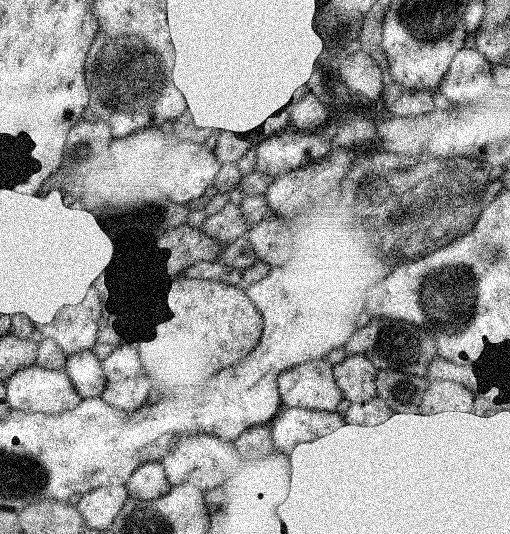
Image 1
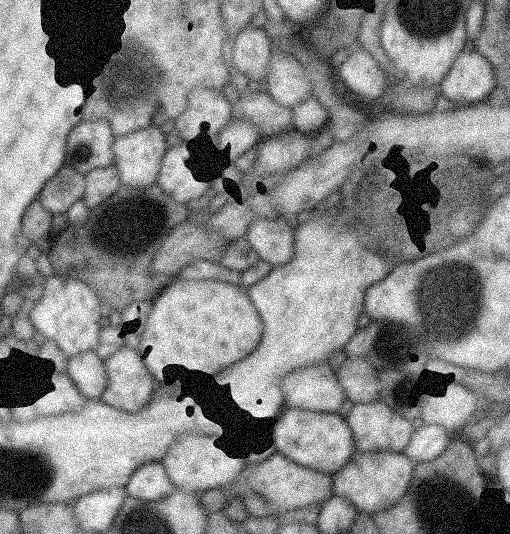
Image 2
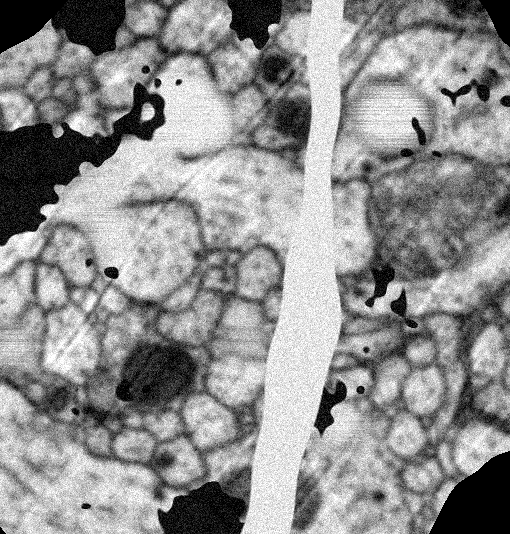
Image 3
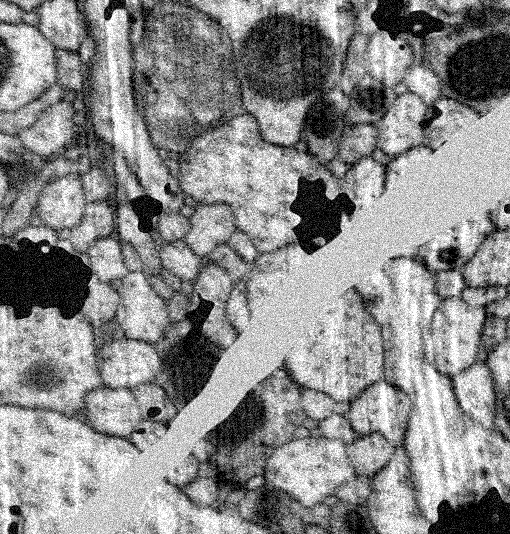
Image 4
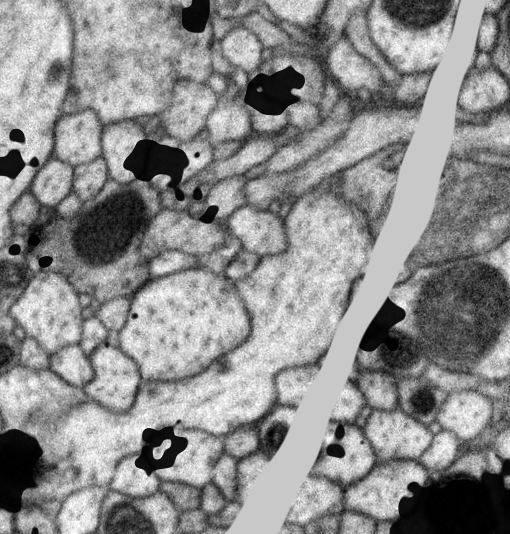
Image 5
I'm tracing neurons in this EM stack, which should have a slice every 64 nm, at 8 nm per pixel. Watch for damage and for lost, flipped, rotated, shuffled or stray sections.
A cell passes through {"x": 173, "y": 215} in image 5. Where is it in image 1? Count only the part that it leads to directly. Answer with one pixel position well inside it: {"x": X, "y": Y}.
{"x": 177, "y": 248}

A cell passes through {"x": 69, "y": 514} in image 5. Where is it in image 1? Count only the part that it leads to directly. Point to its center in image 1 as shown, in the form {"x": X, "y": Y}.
{"x": 97, "y": 509}

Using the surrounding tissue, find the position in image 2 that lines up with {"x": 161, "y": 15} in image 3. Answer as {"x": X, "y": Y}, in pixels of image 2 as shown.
{"x": 351, "y": 512}

